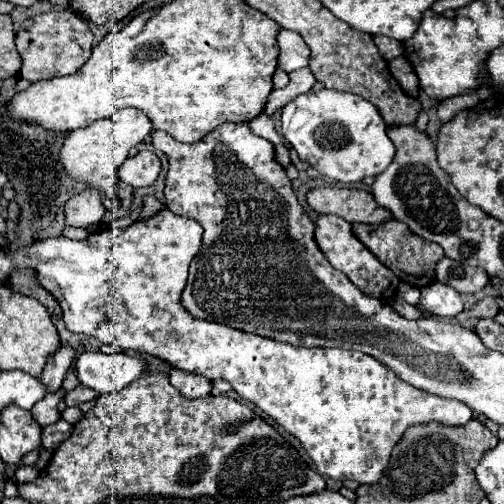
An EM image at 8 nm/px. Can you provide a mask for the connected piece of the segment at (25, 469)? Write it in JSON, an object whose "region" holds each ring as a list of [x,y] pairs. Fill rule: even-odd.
{"region":[[[21,465],[15,472],[15,477],[19,484],[34,481],[38,477],[39,472],[33,466]]]}

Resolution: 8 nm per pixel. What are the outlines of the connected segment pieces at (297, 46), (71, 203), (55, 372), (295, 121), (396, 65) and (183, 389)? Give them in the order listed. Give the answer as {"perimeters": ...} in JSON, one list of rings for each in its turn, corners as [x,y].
{"perimeters":[[[[280,28],[278,48],[280,48],[278,68],[282,68],[284,72],[292,72],[292,70],[304,68],[308,64],[310,50],[308,50],[308,46],[306,46],[306,42],[302,40],[300,34]]],[[[84,190],[70,198],[64,206],[64,224],[68,228],[88,228],[100,224],[104,216],[104,204],[96,190]]],[[[62,344],[60,350],[58,350],[56,354],[48,356],[48,360],[46,360],[46,368],[44,368],[40,380],[48,386],[50,392],[60,390],[62,380],[64,380],[68,368],[72,366],[72,360],[74,360],[74,348],[68,346],[68,344]]],[[[326,88],[318,92],[308,90],[296,96],[294,100],[290,100],[282,108],[282,136],[296,150],[298,158],[308,166],[312,166],[314,170],[318,170],[320,174],[338,182],[358,182],[368,176],[378,176],[380,172],[386,170],[386,166],[392,162],[396,152],[386,130],[388,126],[384,124],[384,118],[376,110],[376,106],[372,106],[368,100],[352,92],[338,92]]],[[[398,56],[398,58],[392,58],[388,62],[390,66],[390,72],[392,76],[400,82],[400,86],[404,88],[404,92],[408,92],[408,96],[416,98],[418,96],[418,76],[412,68],[412,64],[404,58],[404,56]]],[[[170,368],[168,378],[170,378],[170,384],[186,398],[204,398],[212,392],[212,382],[204,380],[204,376],[196,376],[190,372],[180,372],[176,368]]]]}

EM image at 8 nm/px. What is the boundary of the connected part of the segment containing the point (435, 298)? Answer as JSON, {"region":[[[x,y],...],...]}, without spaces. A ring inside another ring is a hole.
{"region":[[[432,282],[430,286],[422,288],[420,308],[428,314],[442,316],[442,318],[454,318],[464,310],[462,298],[454,288],[448,288],[448,284]]]}

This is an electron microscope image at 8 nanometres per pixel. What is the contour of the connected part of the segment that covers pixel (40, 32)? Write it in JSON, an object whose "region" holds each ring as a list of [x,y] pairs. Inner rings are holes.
{"region":[[[44,12],[26,18],[16,34],[16,48],[22,56],[20,76],[28,82],[38,82],[46,78],[74,74],[90,58],[92,40],[94,38],[90,32],[90,24],[76,12]]]}

